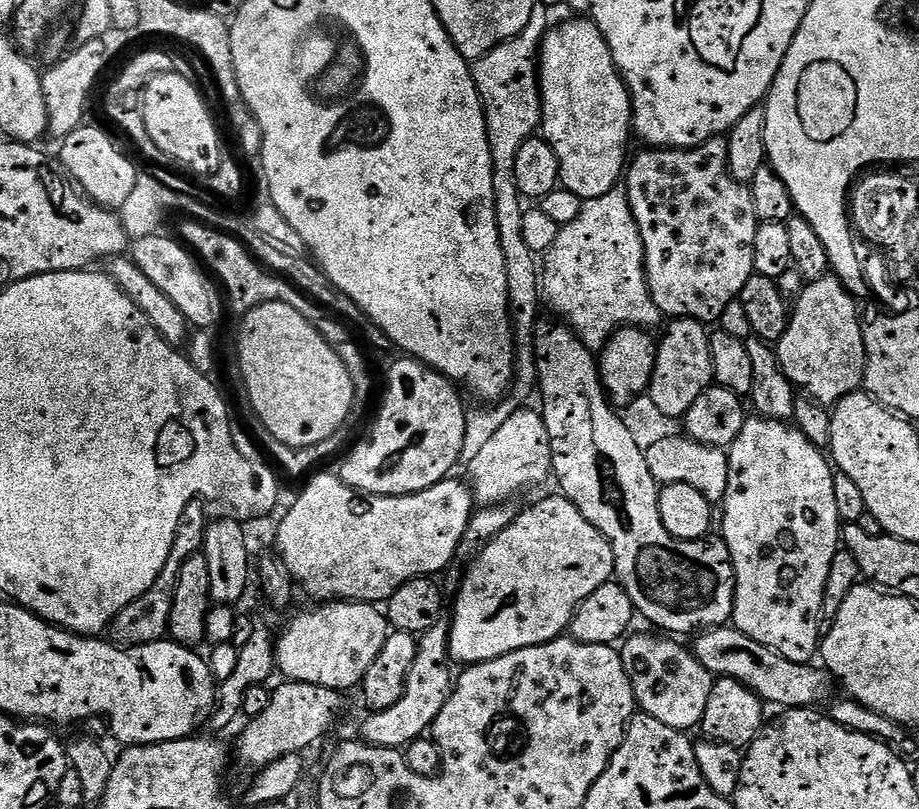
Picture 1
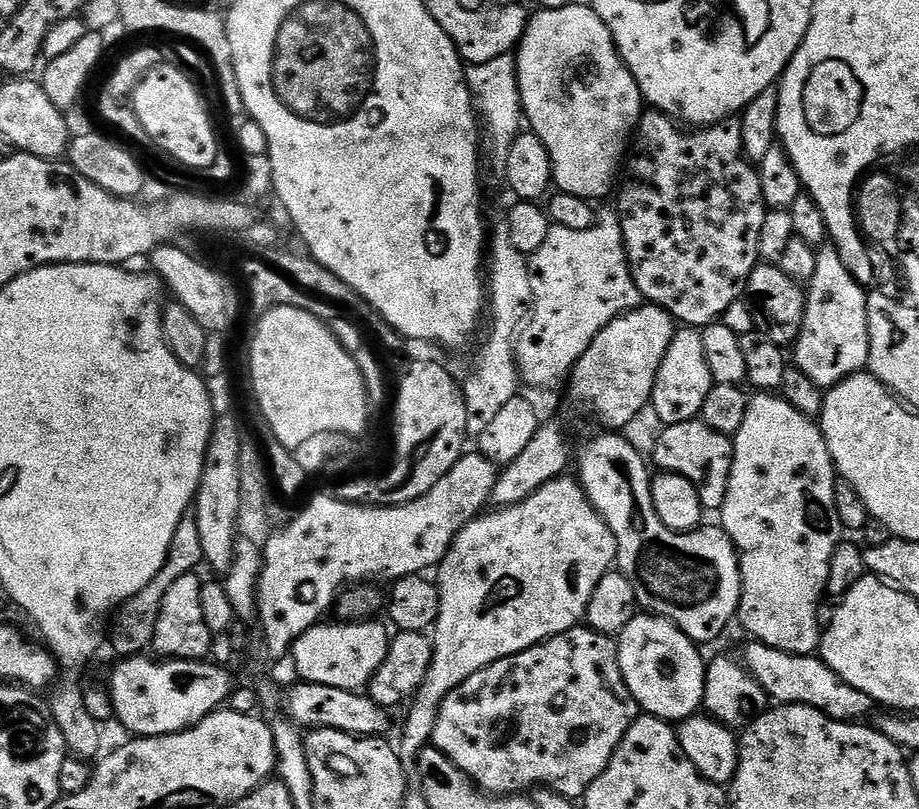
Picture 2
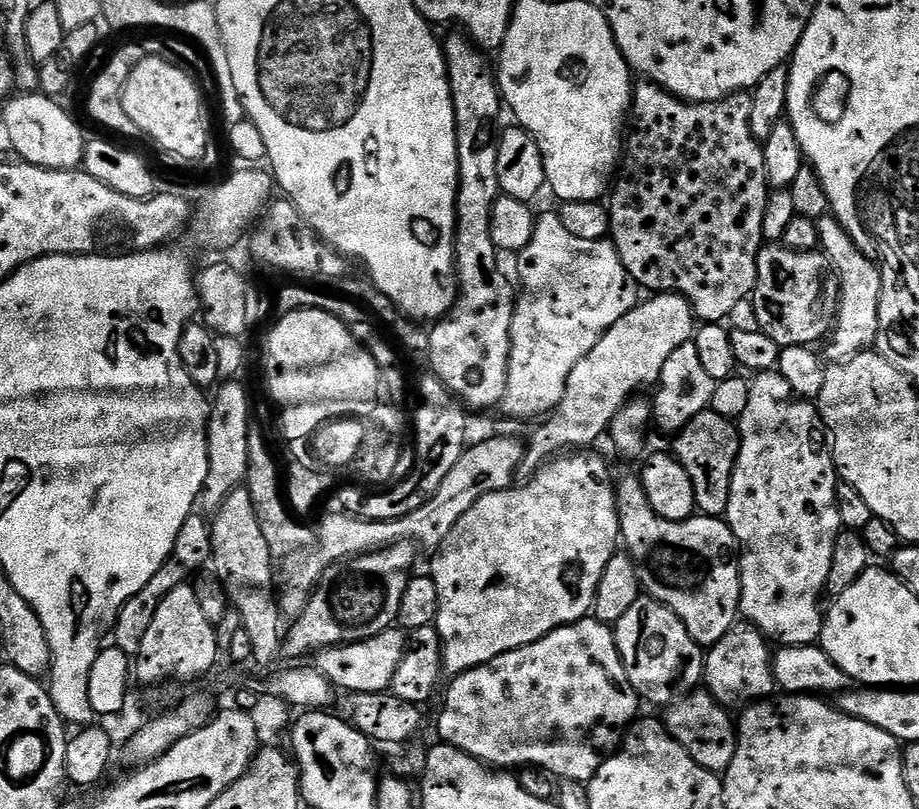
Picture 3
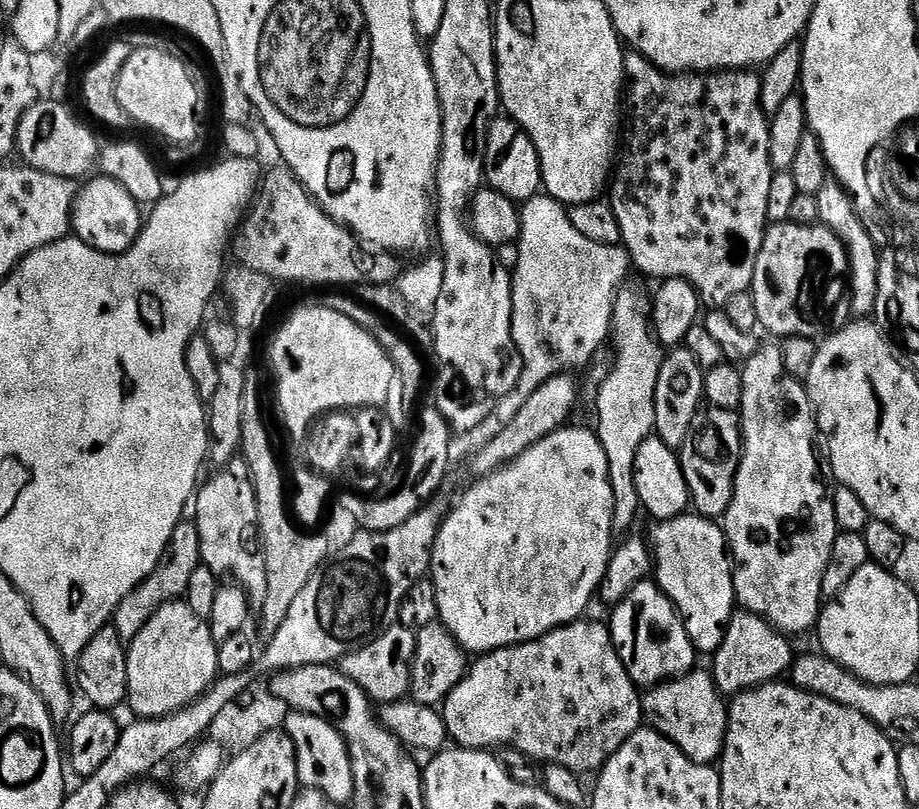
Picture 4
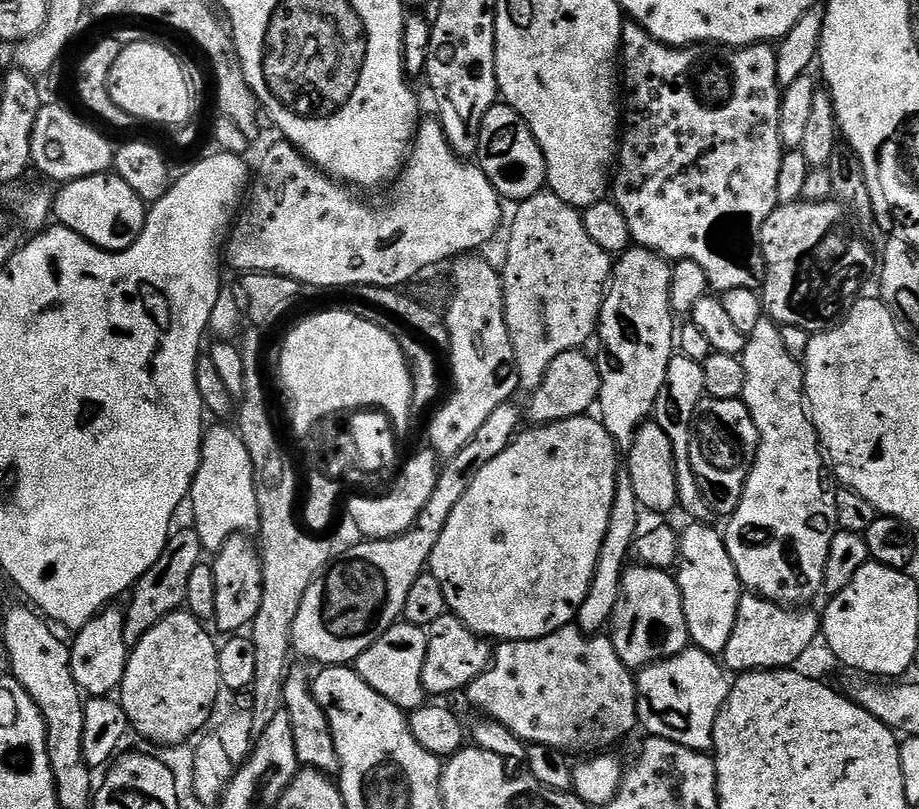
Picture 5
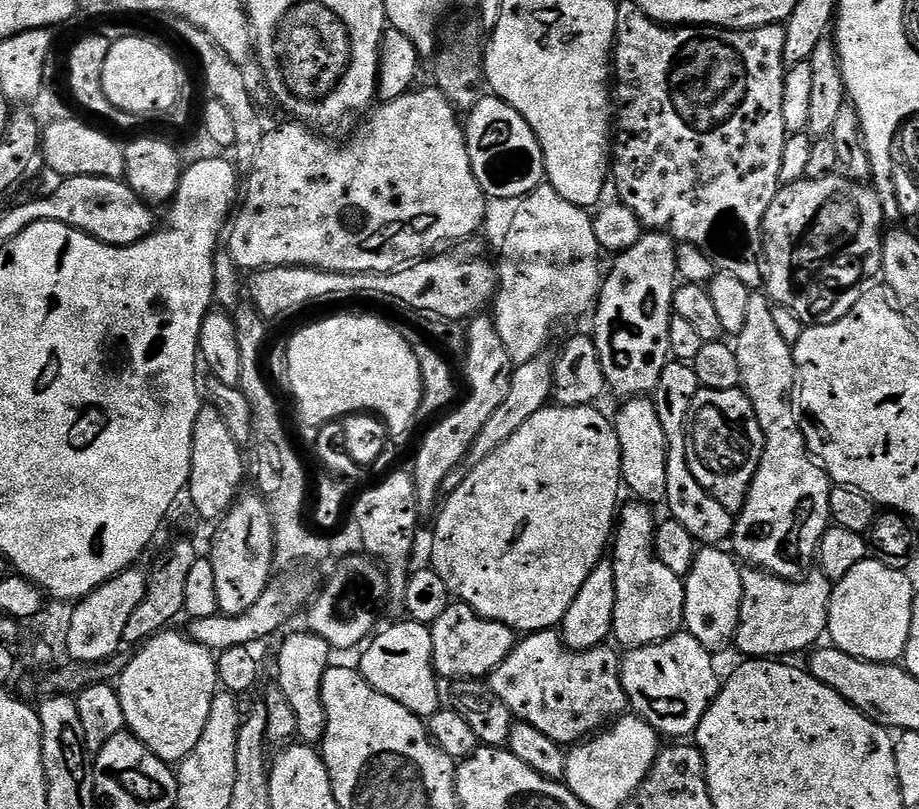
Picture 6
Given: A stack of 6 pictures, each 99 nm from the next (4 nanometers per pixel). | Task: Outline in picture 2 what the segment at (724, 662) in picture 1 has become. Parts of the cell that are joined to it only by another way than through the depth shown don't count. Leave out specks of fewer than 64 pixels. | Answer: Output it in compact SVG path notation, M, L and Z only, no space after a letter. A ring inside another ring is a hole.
M748 642L744 648L743 663L746 665L756 681L767 690L769 697L777 705L801 704L816 708L824 712L831 720L847 720L860 722L868 711L871 713L874 702L862 690L854 690L850 682L846 682L830 666L826 666L823 660L815 655L795 656L789 652L783 652L777 648L771 648L759 642Z

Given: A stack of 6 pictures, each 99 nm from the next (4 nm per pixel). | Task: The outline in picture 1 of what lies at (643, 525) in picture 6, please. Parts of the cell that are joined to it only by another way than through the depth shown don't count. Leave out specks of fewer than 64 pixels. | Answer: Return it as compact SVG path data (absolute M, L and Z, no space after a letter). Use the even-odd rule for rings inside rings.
M629 635L619 649L639 711L658 718L658 722L671 728L695 729L702 722L702 714L706 714L706 702L710 702L714 677L698 663L689 649L687 652L667 635L656 635L660 636Z

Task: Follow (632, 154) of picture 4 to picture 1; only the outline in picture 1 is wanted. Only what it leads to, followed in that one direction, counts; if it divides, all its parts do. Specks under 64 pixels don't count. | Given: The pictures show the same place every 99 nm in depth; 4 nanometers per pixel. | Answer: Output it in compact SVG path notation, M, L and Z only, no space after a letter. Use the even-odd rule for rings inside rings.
M724 138L707 140L699 144L697 148L650 148L645 147L636 157L631 157L626 168L626 191L630 210L634 214L634 222L642 234L644 243L644 275L648 281L648 292L652 295L652 301L658 306L658 310L668 318L683 318L686 320L699 320L701 322L719 321L722 310L726 306L737 303L741 290L746 282L755 273L754 266L754 234L758 227L756 211L754 210L754 198L749 185L739 184L728 169L728 141Z

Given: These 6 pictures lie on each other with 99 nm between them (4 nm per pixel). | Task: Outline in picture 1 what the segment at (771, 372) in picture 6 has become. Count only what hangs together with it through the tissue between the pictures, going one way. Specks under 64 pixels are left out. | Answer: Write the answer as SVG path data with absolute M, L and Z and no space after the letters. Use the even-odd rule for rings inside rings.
M756 414L745 419L738 438L734 438L732 447L727 449L730 478L726 486L726 498L722 505L724 511L724 533L722 539L732 559L732 568L736 572L736 601L732 611L731 623L742 634L749 636L754 642L777 652L782 658L799 664L812 664L817 659L822 643L822 627L820 628L820 611L826 605L826 582L830 578L830 562L834 562L834 554L842 544L842 521L838 514L838 506L834 499L834 468L829 457L806 434L802 434L791 423L782 420L768 420Z

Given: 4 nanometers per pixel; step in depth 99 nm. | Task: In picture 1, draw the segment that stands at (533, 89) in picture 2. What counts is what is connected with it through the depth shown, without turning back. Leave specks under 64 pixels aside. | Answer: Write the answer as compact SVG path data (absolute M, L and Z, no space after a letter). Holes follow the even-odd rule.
M572 18L576 20L568 20L565 24L560 24L557 28L549 27L544 33L542 47L538 57L538 71L540 73L540 101L542 102L542 136L547 140L548 145L554 150L554 154L558 154L558 162L560 163L560 184L568 188L574 194L578 194L580 200L593 200L594 198L602 198L602 194L610 194L610 190L614 190L622 180L626 172L626 156L624 160L624 147L628 144L628 136L633 135L632 130L632 95L628 93L628 85L624 79L620 77L620 71L616 69L616 63L612 57L610 46L606 42L606 38L602 34L602 30L598 30L596 21L591 18Z

